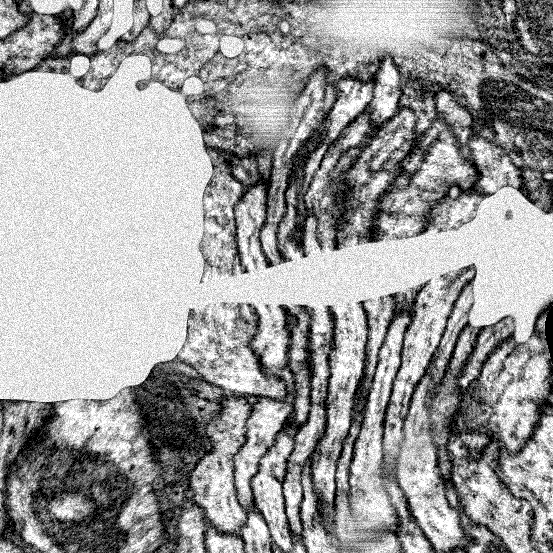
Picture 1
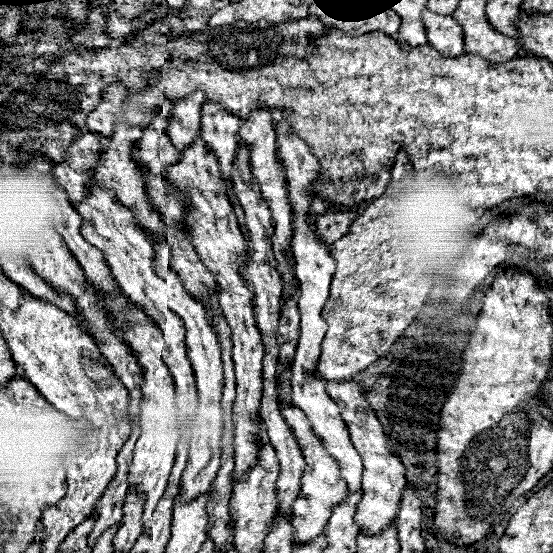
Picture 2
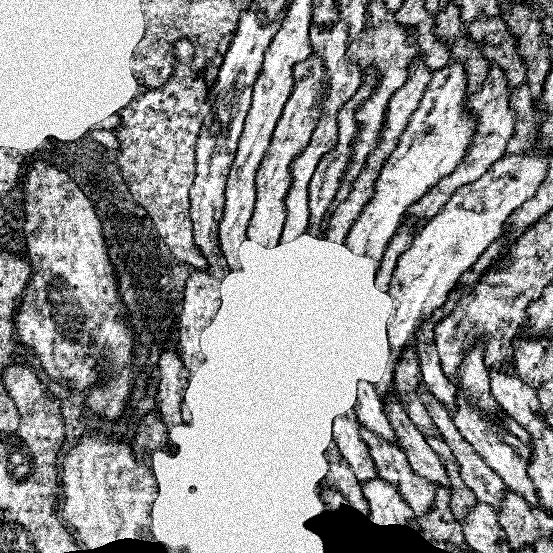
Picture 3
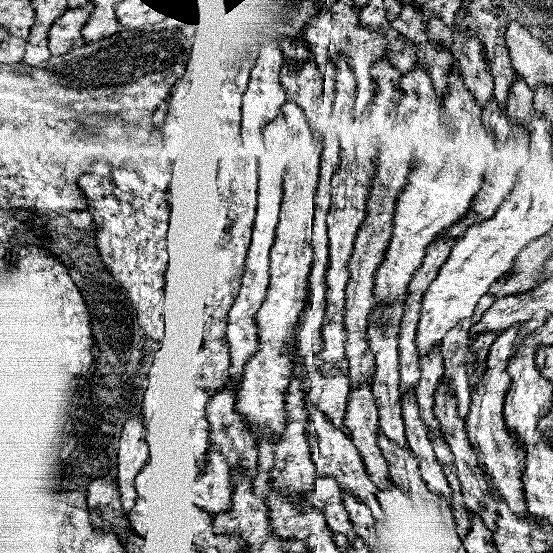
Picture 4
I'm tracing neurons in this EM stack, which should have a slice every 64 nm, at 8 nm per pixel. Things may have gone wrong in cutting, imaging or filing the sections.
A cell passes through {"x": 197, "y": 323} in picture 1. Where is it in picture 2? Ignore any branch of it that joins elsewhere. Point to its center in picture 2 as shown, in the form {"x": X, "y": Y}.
{"x": 385, "y": 267}

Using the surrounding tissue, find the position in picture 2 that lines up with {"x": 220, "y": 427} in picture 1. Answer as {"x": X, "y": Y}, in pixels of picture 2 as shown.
{"x": 365, "y": 423}

